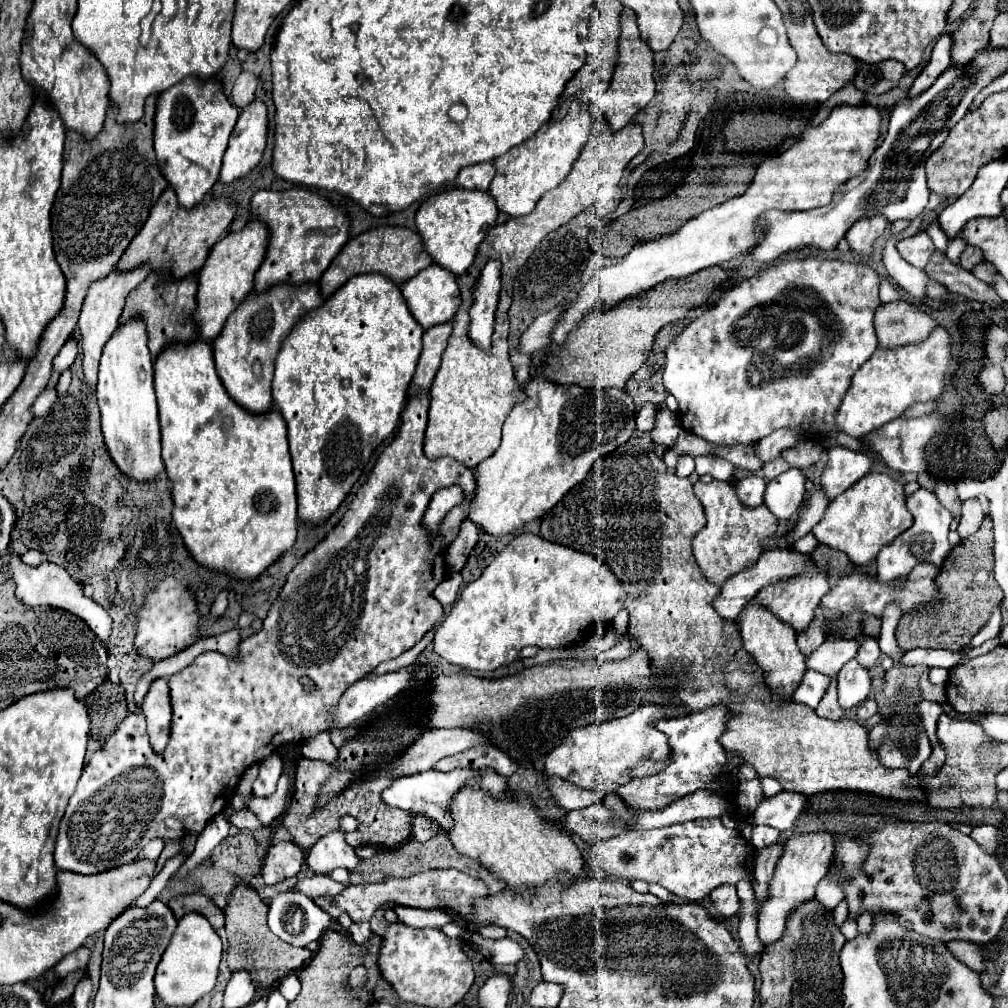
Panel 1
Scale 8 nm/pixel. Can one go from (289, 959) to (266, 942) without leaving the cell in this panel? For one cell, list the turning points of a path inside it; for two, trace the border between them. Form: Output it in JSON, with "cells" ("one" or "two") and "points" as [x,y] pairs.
{"cells":"one","points":[[278,950]]}

